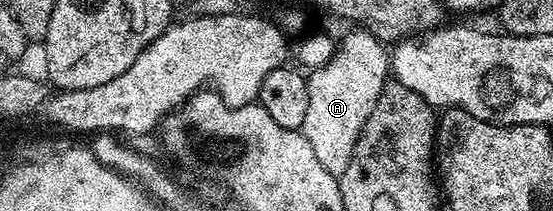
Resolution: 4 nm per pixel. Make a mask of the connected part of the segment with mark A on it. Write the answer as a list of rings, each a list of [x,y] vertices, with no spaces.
[[[351,29],[351,32],[339,43],[339,48],[330,52],[329,58],[324,63],[327,71],[322,71],[320,67],[314,68],[307,75],[307,88],[309,89],[309,109],[305,109],[305,121],[301,132],[313,147],[316,157],[321,165],[327,167],[331,172],[338,172],[346,168],[347,162],[351,160],[351,155],[355,151],[355,142],[359,139],[359,134],[363,132],[363,126],[371,112],[381,89],[381,82],[385,75],[385,47],[380,40],[376,39],[370,31],[362,29]]]

